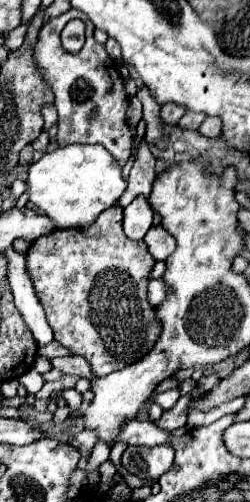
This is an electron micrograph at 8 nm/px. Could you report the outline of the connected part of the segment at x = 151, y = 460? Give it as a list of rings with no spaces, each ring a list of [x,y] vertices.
[[[170,445],[158,447],[126,447],[122,465],[140,479],[158,479],[174,463],[174,449]]]

